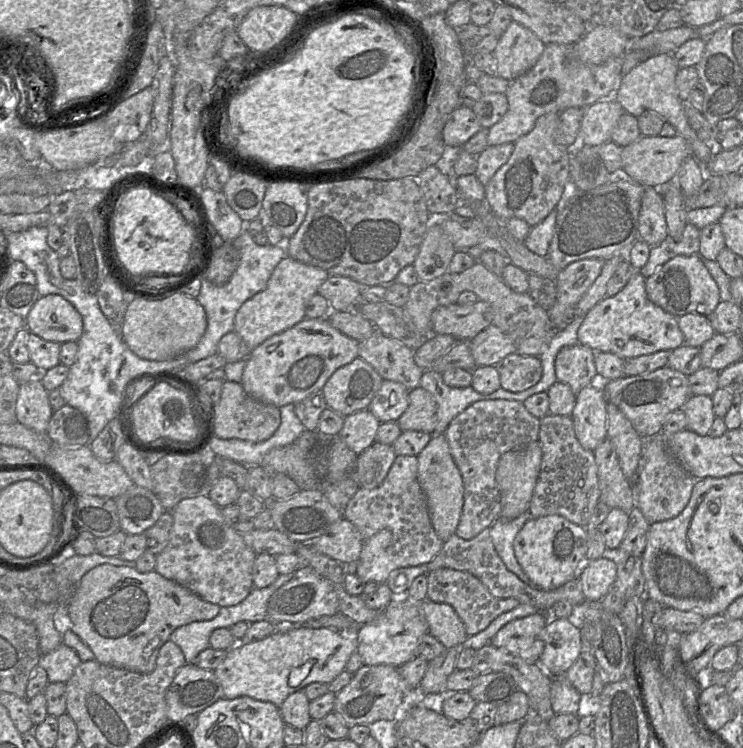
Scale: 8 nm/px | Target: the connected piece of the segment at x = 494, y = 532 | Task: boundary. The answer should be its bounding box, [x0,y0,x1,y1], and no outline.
[489,510,536,587]

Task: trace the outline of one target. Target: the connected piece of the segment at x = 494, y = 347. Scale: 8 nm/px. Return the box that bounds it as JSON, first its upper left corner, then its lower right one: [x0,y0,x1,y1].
[468,324,516,366]

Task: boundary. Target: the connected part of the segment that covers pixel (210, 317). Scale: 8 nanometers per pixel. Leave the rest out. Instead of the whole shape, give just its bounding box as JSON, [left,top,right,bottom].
[180,229,288,363]

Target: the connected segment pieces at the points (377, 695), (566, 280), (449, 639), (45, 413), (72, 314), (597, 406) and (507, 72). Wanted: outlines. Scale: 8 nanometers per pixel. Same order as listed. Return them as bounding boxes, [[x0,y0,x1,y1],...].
[[333,665,403,727],[548,258,605,330],[418,599,468,649],[16,377,53,434],[25,296,83,341],[571,376,607,451],[492,21,545,80]]

